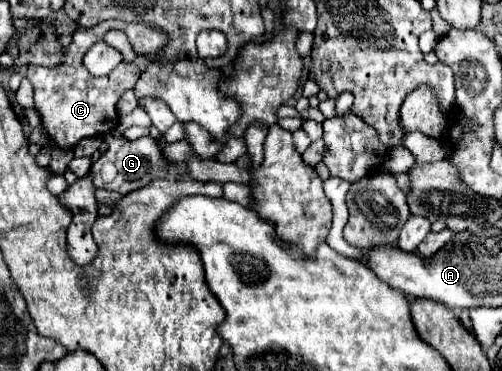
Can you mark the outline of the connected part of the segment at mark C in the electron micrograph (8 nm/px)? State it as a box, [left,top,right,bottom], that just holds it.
[27,21,141,149]

